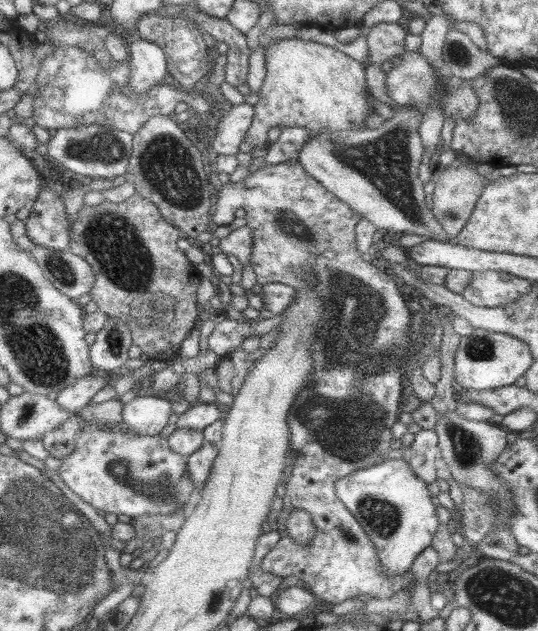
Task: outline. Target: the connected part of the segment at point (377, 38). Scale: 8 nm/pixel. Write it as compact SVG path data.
M377 23L370 27L366 31L369 59L368 63L363 63L363 67L370 64L379 65L403 53L405 34L405 29L395 23Z

